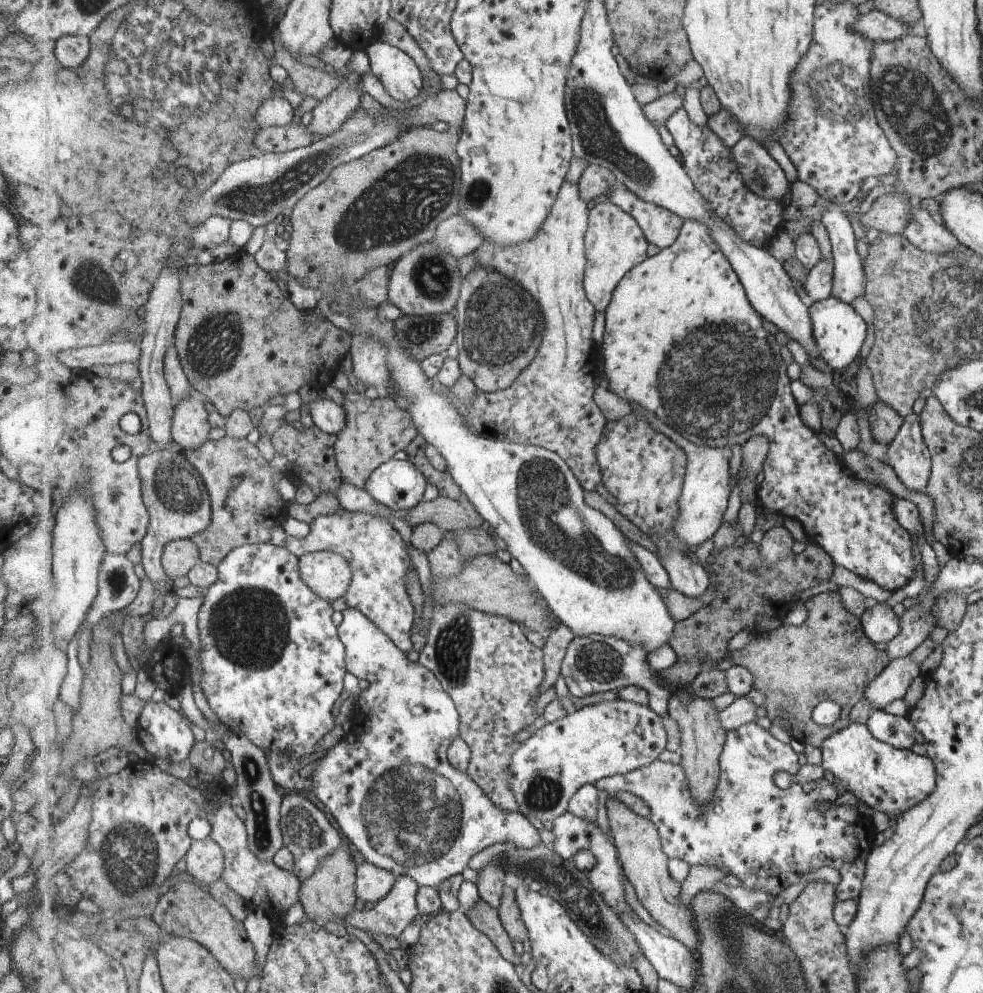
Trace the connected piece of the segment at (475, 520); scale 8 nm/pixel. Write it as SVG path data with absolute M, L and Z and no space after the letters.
M438 496L432 501L419 502L417 506L404 513L394 513L403 517L405 522L437 524L443 532L455 528L480 528L483 516L475 510L469 499L451 500Z

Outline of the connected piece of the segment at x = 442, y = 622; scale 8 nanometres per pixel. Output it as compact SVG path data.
M435 603L435 612L433 614L433 620L431 620L431 630L429 630L429 636L426 638L426 643L420 652L419 662L440 679L445 691L453 698L453 701L456 703L456 708L460 712L460 737L469 744L472 751L471 763L468 767L469 776L477 782L478 786L481 786L481 789L497 806L501 806L503 810L509 810L509 812L518 812L519 804L517 804L516 795L513 794L512 788L509 787L508 769L511 767L511 762L513 762L513 754L516 754L517 750L522 746L521 742L517 742L517 734L519 734L521 730L525 730L527 726L535 724L539 716L539 714L537 714L537 697L545 688L544 681L546 676L544 650L529 642L529 638L525 636L523 628L521 628L517 622L510 621L503 616L473 610L472 607L466 604L445 604L445 606L441 606L441 604Z

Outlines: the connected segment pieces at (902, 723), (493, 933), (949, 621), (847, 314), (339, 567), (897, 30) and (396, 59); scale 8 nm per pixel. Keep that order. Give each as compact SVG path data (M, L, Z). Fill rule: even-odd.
M874 710L867 725L873 736L887 746L897 749L911 749L915 743L915 728L907 716L892 716L885 710Z
M481 900L475 904L475 908L471 908L468 918L473 926L487 934L489 938L493 940L493 943L496 944L503 958L513 963L521 970L521 956L515 953L513 940L504 928L503 922L501 922L500 913L497 909Z
M947 593L934 600L932 615L935 617L936 626L953 632L963 621L966 609L965 597Z
M836 297L813 303L809 312L812 315L813 336L817 342L818 354L833 372L838 374L855 358L860 357L861 348L867 338L867 322L850 303L845 303Z
M322 551L300 558L300 574L309 588L327 601L346 597L353 580L353 568L341 554Z
M878 9L861 14L852 24L852 28L865 38L877 42L897 40L910 34L911 27L897 22Z
M381 40L367 46L365 51L370 58L371 72L379 78L384 90L393 99L398 101L413 100L415 96L421 94L421 88L425 86L424 75L421 74L420 67L409 54L394 45L383 43Z

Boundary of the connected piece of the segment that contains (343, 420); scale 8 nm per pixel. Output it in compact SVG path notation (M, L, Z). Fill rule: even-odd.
M321 398L309 403L314 425L324 432L338 435L347 424L347 412L329 398Z

